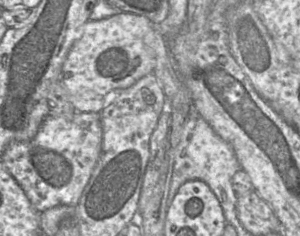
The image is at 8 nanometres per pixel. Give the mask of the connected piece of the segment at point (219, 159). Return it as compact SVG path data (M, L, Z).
M193 111L184 124L180 141L175 148L168 206L173 201L182 184L191 180L202 180L213 191L221 208L222 204L220 202L223 199L227 199L227 202L232 202L233 214L235 214L237 196L232 188L232 177L239 169L241 167L231 146L218 136L200 115Z

